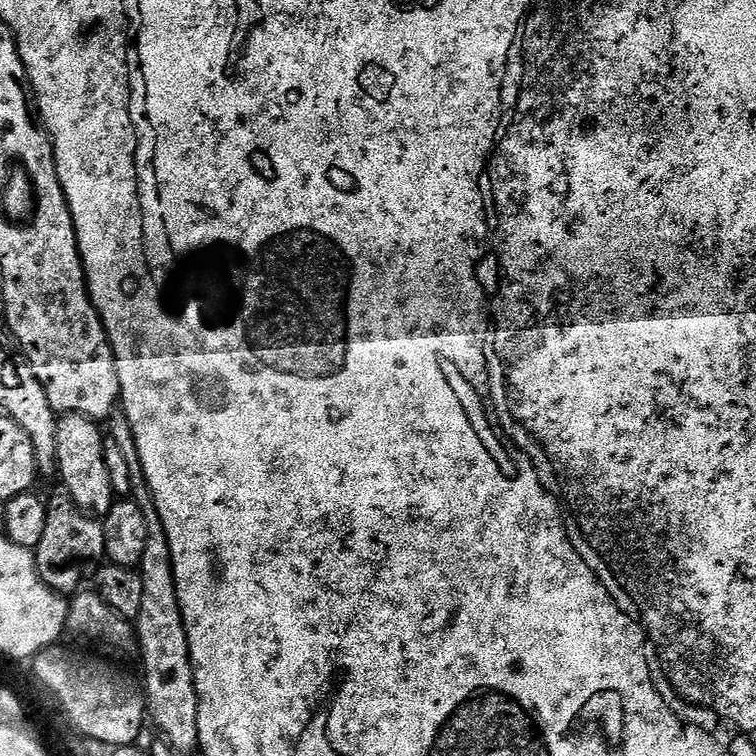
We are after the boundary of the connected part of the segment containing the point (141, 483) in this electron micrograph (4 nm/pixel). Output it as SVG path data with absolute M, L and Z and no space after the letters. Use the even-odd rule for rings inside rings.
M122 414L113 415L107 421L106 432L114 447L122 452L128 465L128 496L138 506L146 522L146 550L142 550L142 558L138 565L142 578L142 614L138 614L134 621L134 636L138 641L138 648L140 644L140 660L144 663L142 695L146 705L146 716L151 727L178 754L192 751L195 753L200 746L198 694L190 658L190 642L176 593L170 542L166 538L162 518L156 509L153 492L146 482L145 471L142 470L141 459L138 458L138 442L134 442L134 430L130 422Z

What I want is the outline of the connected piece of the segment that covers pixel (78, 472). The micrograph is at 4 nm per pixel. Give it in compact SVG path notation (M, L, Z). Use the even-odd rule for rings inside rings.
M64 414L57 419L56 468L64 483L63 491L81 510L97 518L107 516L114 503L106 458L103 457L105 447L106 436L97 421L82 414Z

